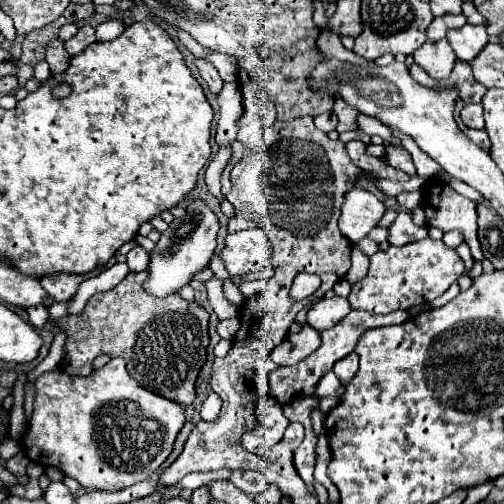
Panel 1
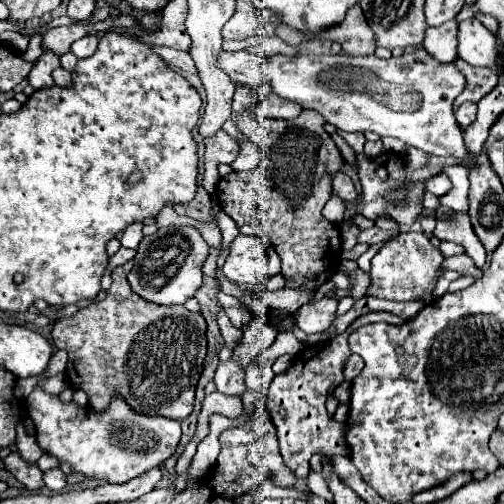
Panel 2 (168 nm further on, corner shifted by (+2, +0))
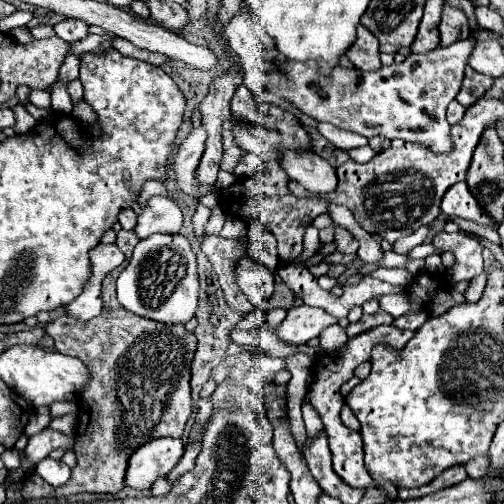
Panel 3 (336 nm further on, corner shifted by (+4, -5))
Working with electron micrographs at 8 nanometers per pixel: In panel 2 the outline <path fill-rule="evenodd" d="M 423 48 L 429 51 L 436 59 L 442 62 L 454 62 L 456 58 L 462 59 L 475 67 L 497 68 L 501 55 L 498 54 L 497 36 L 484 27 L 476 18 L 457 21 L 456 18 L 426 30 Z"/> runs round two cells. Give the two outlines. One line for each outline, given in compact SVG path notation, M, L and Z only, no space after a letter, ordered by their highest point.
M456 18L426 30L423 48L442 62L454 62L458 50L459 21Z
M476 18L459 22L457 58L475 67L497 68L497 36Z

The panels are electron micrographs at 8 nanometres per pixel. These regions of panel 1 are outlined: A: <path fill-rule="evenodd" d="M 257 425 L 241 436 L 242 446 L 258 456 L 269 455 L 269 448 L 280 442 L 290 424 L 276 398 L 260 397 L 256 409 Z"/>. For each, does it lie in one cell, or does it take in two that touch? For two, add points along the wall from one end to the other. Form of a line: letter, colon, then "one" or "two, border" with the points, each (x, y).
A: one

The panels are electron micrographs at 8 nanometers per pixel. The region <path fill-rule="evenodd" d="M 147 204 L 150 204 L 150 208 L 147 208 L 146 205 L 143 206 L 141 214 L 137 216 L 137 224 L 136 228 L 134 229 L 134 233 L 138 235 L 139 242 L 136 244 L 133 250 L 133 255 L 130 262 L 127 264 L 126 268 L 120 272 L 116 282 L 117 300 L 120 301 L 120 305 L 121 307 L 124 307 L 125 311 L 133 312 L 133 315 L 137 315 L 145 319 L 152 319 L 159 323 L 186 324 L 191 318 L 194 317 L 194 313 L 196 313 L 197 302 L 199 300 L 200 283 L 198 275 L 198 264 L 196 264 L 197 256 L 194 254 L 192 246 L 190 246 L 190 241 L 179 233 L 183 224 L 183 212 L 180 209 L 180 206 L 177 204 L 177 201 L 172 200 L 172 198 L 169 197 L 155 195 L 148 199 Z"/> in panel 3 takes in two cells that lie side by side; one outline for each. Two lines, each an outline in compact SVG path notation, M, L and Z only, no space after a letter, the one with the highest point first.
M155 195L148 199L147 204L150 204L150 208L144 205L141 214L137 216L134 233L138 235L138 239L145 239L157 233L179 233L183 224L183 212L177 201Z
M177 233L152 234L139 239L126 268L116 282L117 300L125 311L159 323L186 324L196 313L199 300L199 275L196 254L190 241Z

